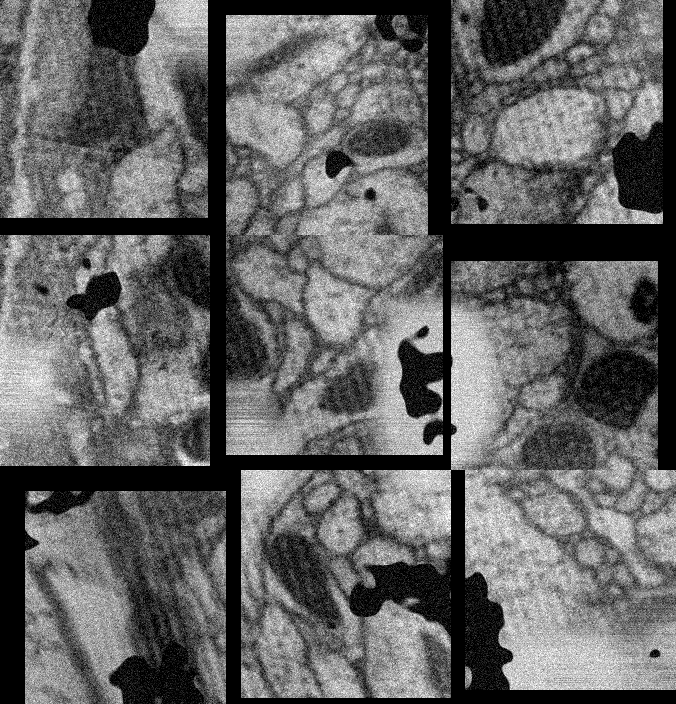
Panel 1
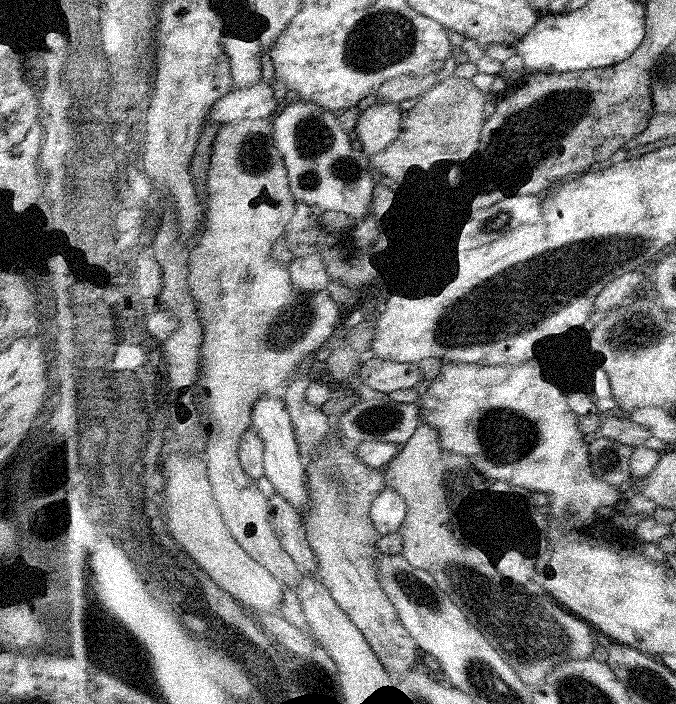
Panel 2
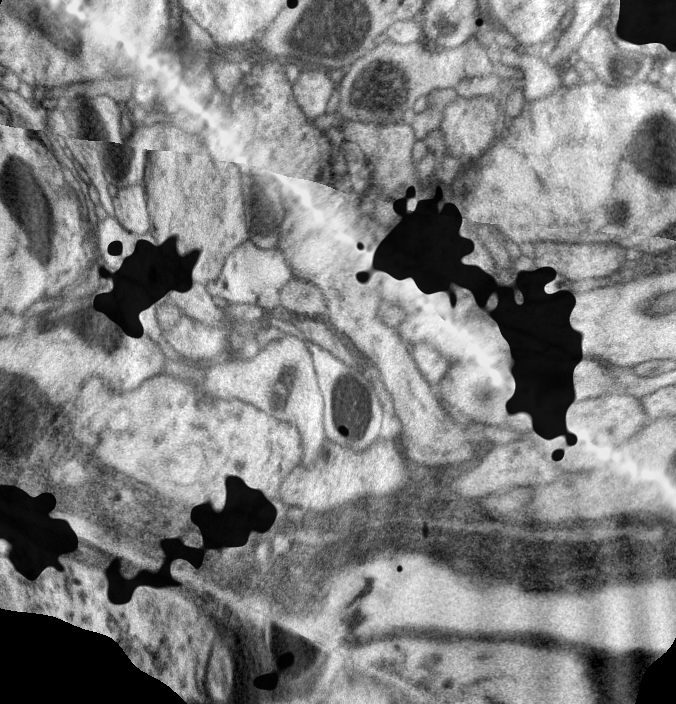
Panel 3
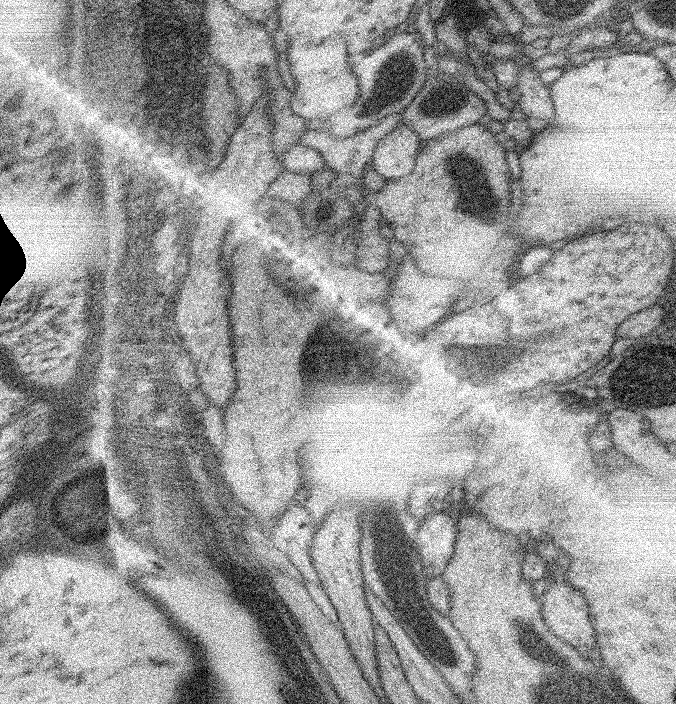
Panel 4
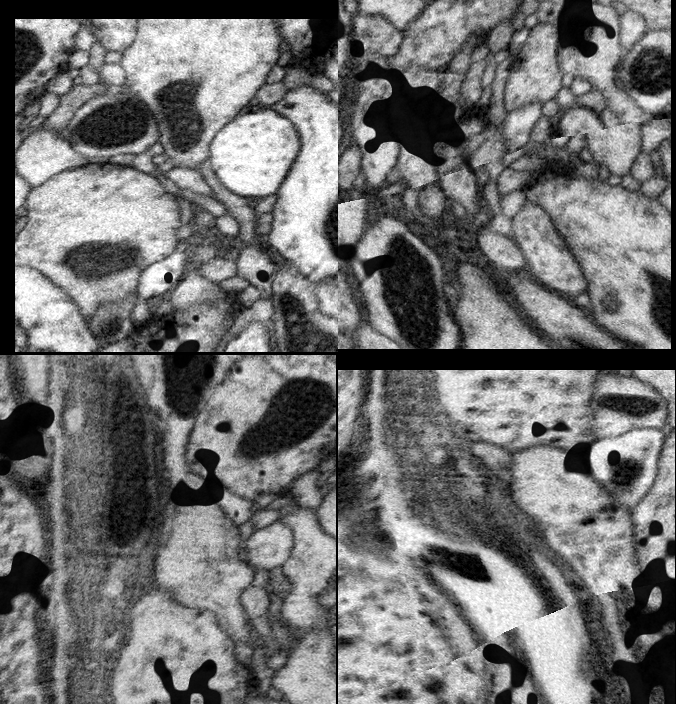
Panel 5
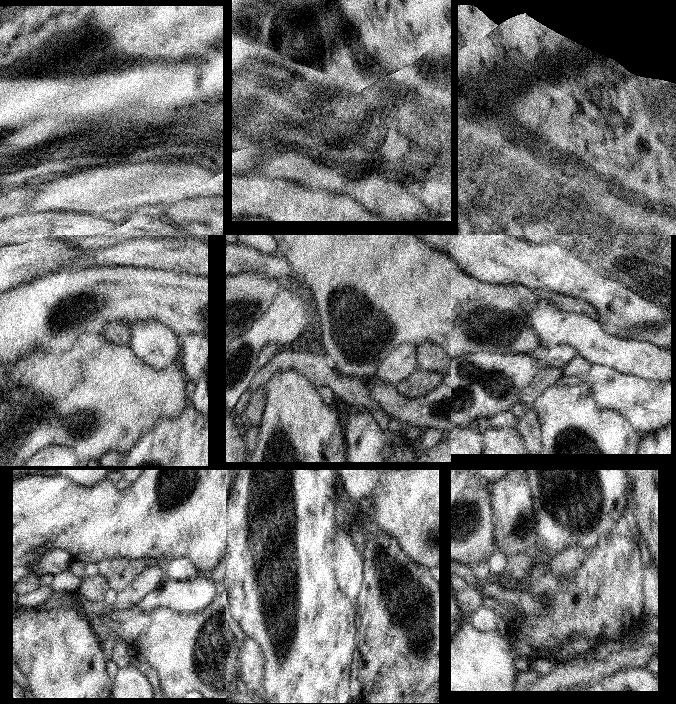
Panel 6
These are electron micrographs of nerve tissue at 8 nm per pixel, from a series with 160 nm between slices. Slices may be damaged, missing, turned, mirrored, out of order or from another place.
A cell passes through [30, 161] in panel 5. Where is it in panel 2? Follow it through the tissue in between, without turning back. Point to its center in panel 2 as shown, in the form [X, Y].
[380, 127]

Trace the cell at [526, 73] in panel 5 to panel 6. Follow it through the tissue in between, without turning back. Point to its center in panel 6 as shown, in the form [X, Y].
[192, 497]

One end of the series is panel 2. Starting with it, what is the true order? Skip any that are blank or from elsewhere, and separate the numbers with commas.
2, 6, 4, 1, 3, 5

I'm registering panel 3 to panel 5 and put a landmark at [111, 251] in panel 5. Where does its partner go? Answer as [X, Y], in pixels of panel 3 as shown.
[214, 200]

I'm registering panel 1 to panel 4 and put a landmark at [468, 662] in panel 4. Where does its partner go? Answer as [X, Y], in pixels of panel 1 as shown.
[362, 645]

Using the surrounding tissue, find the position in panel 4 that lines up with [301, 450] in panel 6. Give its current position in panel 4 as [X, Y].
[461, 355]

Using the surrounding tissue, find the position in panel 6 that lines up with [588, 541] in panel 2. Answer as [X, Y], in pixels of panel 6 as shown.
[53, 519]

